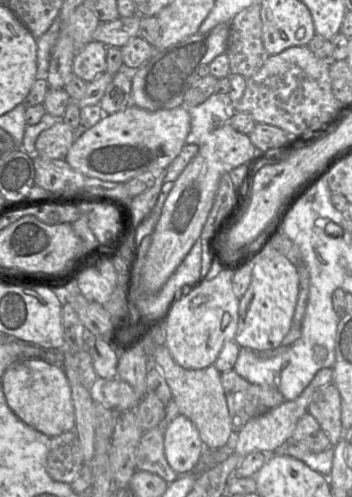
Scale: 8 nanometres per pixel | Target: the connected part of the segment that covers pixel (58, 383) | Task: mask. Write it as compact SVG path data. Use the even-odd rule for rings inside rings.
M43 359L22 360L5 371L1 384L8 406L28 426L49 438L75 429L72 391L61 365Z

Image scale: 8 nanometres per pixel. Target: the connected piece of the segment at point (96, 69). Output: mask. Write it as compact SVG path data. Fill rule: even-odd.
M93 40L77 51L73 61L73 73L89 83L106 72L107 47Z

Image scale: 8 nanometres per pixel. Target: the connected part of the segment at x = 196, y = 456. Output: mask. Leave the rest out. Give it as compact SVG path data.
M179 414L164 431L164 452L169 466L184 475L197 469L206 448L192 421Z

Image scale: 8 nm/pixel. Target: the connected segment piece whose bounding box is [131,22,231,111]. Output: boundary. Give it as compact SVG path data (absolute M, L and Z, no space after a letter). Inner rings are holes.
M231 22L220 23L203 34L191 35L162 50L131 73L131 104L149 111L169 110L182 106L190 85L200 77L198 70L226 53Z

